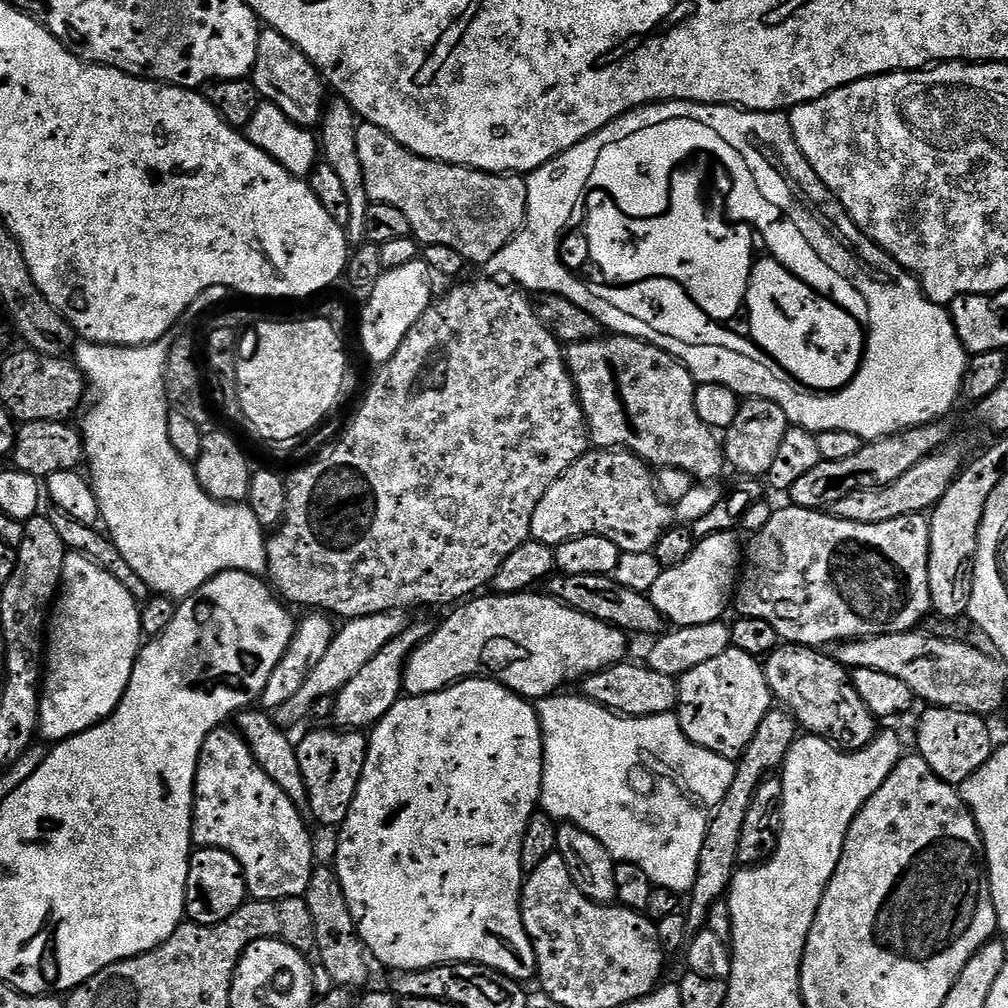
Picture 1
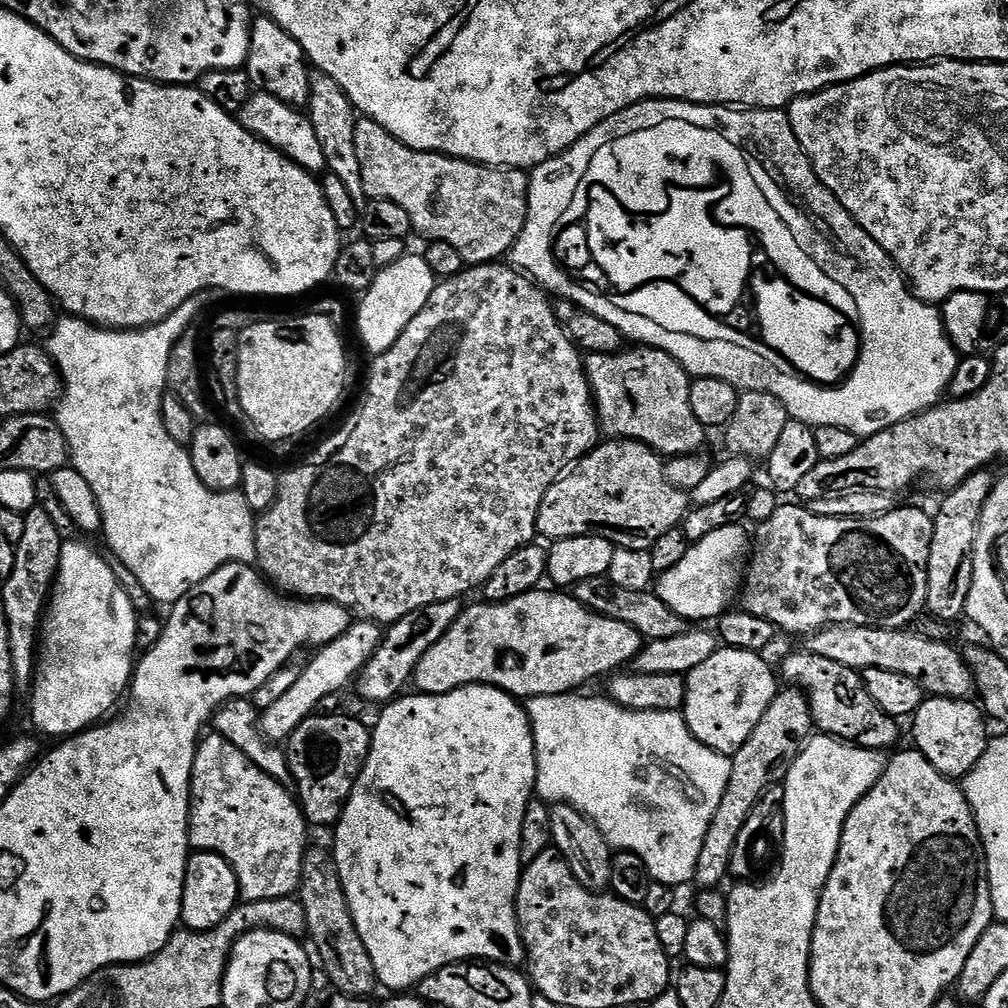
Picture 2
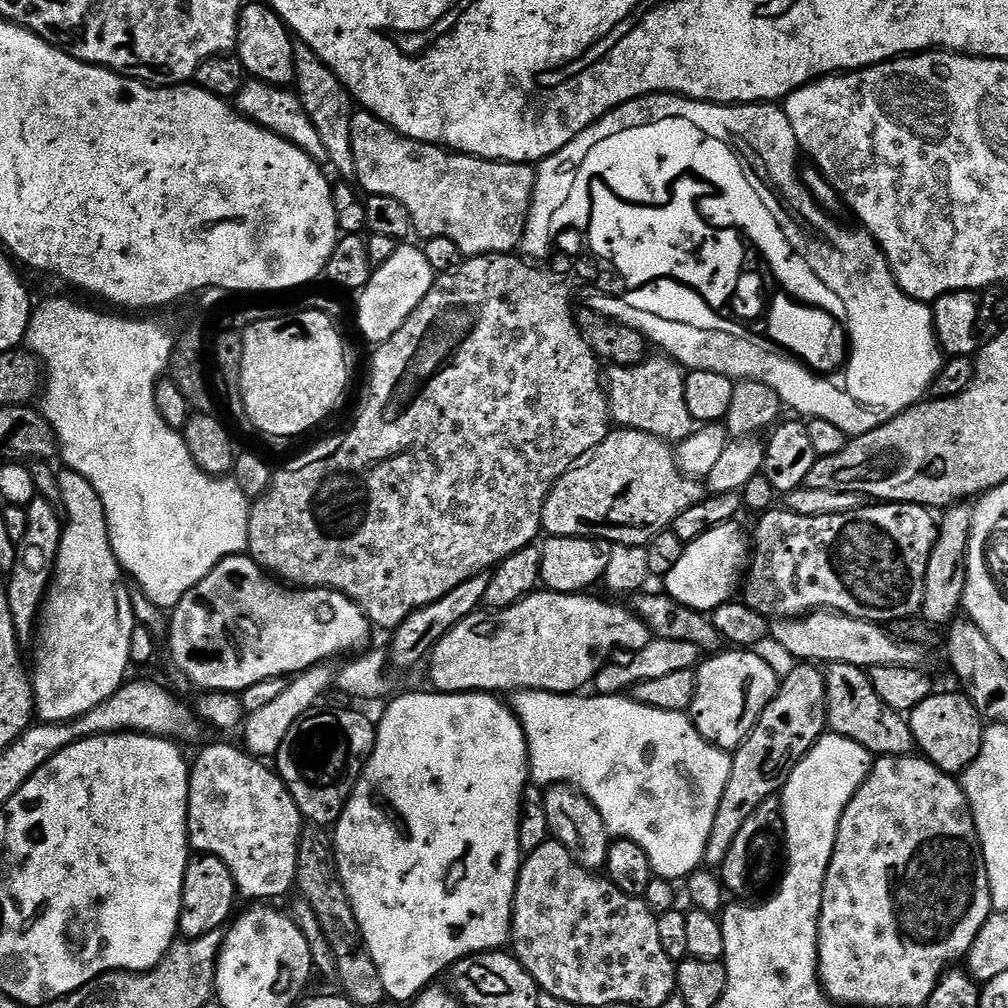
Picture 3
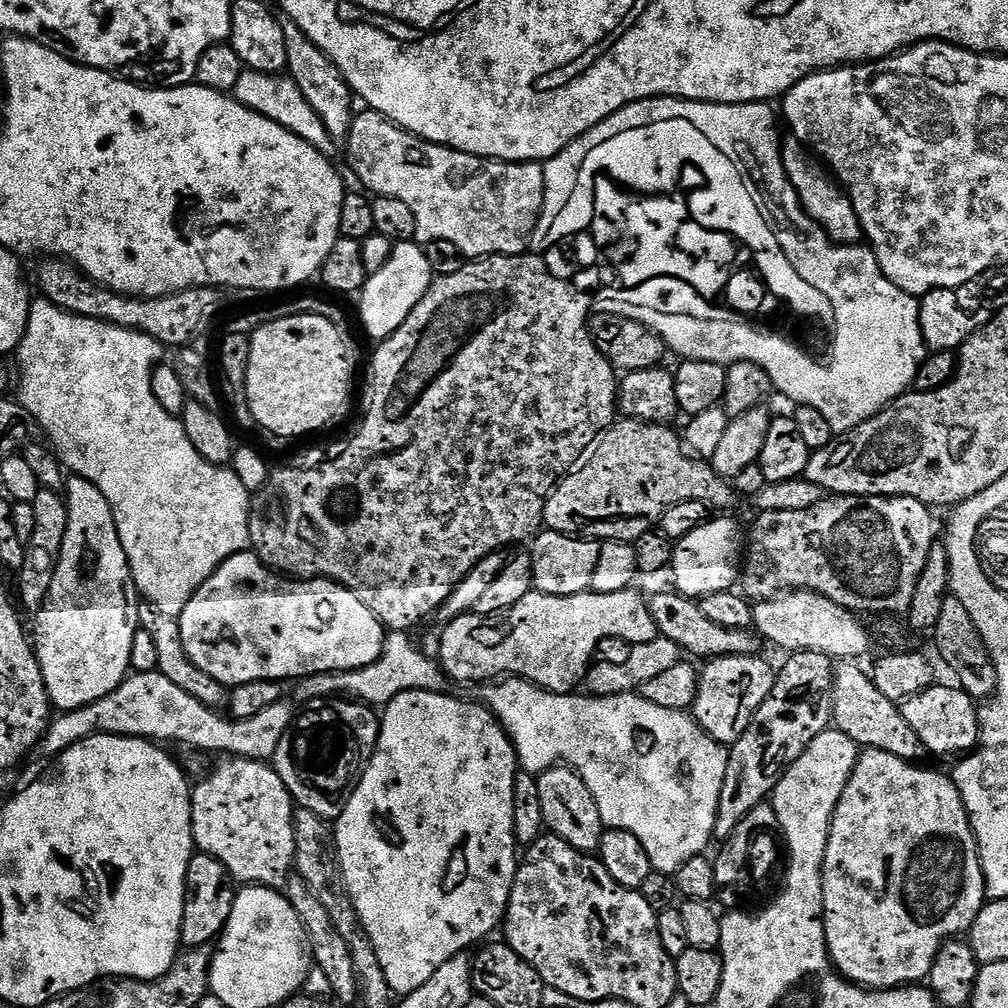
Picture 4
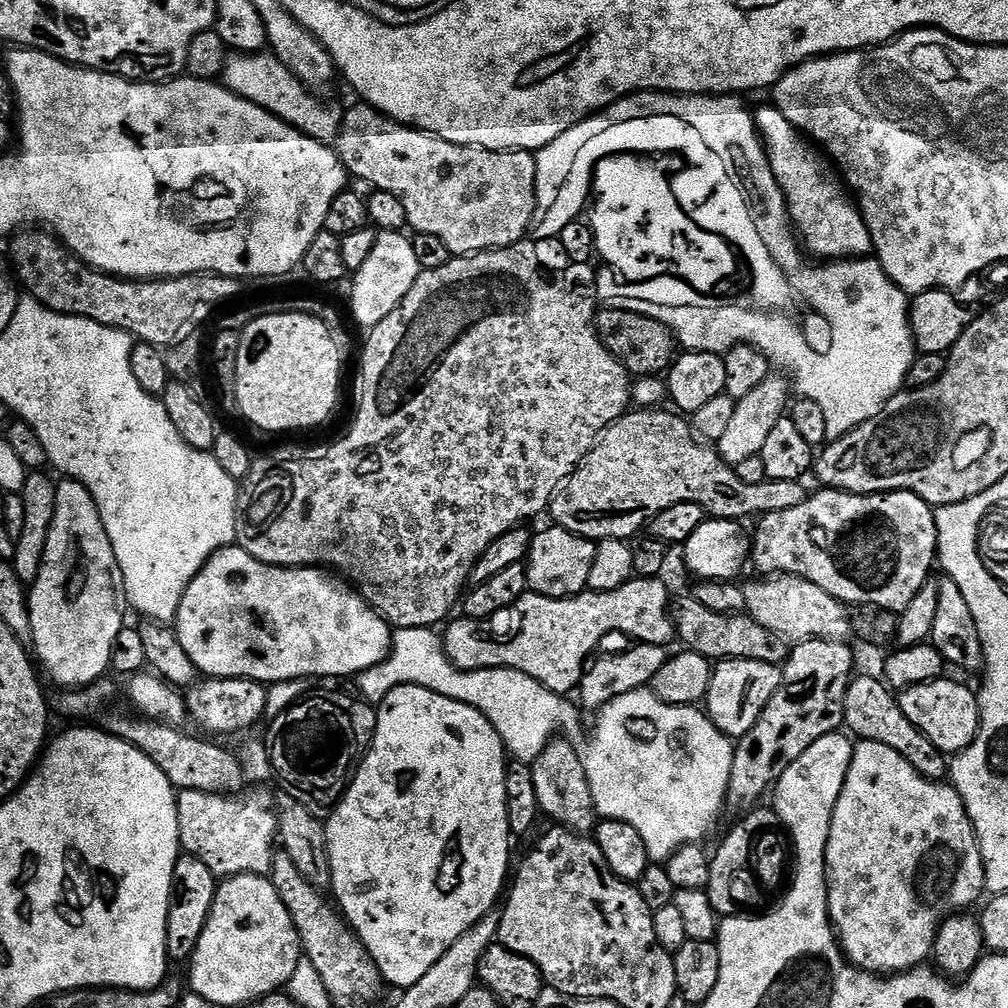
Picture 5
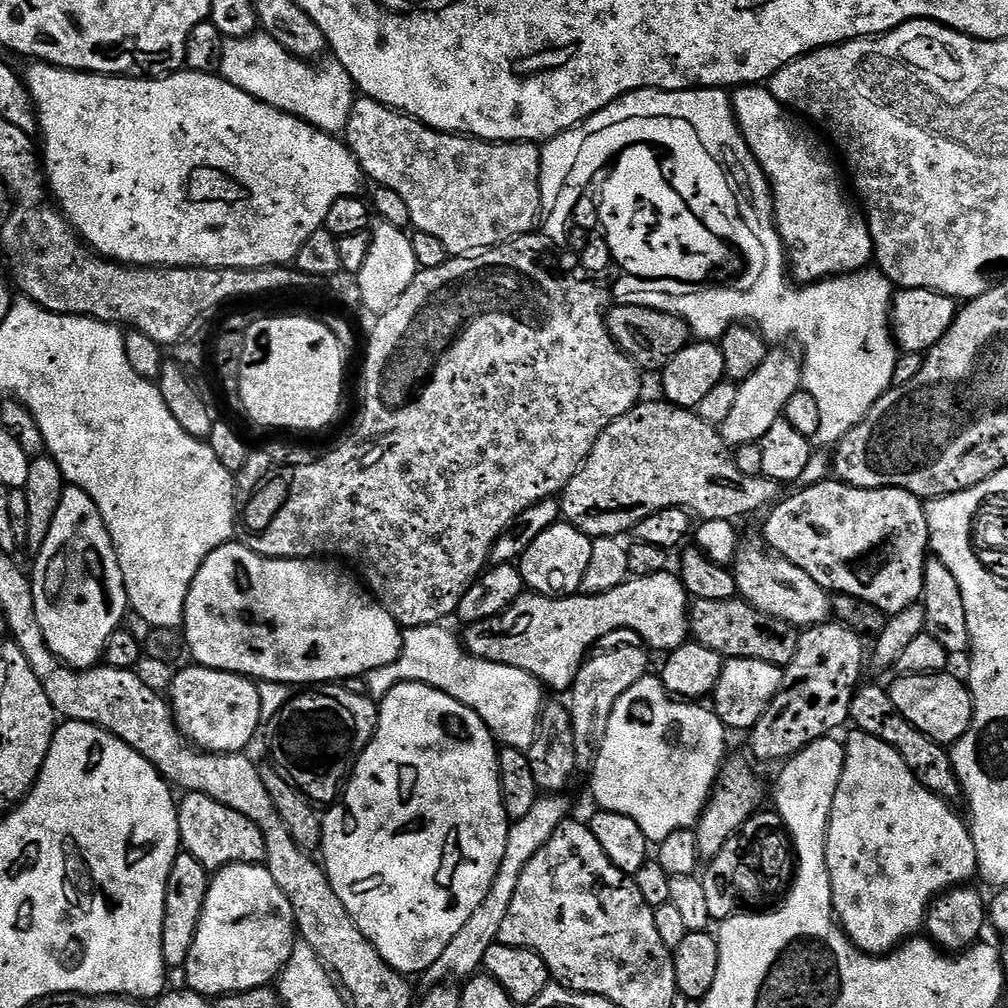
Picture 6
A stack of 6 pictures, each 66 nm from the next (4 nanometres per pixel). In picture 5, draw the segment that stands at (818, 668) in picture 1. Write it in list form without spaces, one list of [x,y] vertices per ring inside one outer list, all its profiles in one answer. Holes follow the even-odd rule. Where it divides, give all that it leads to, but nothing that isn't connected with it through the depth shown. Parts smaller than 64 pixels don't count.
[[[860,675],[853,679],[844,699],[844,724],[853,737],[882,742],[890,746],[890,750],[898,750],[898,754],[902,754],[902,758],[906,758],[906,762],[910,762],[910,766],[914,766],[914,770],[918,770],[918,774],[922,774],[927,780],[940,782],[949,775],[949,757],[938,750],[938,746],[934,746],[930,738],[926,738],[926,734],[922,734],[922,730],[918,730],[918,726],[914,726],[914,722],[906,718],[906,714],[902,714],[899,699],[883,679],[875,680],[872,676]]]

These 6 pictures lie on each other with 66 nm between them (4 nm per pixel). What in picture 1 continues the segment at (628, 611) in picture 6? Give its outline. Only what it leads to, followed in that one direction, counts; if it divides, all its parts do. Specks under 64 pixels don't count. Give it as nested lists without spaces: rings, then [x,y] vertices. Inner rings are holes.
[[[532,590],[519,592],[513,596],[497,596],[495,594],[484,596],[485,594],[480,594],[475,598],[469,599],[467,602],[461,603],[459,606],[453,607],[449,611],[453,612],[441,624],[437,623],[435,625],[432,635],[427,640],[423,640],[420,647],[414,649],[408,656],[408,663],[404,665],[404,692],[408,696],[424,696],[427,692],[441,692],[442,689],[448,688],[451,684],[458,684],[461,680],[487,678],[489,680],[497,680],[500,684],[505,684],[511,692],[517,692],[518,695],[524,697],[529,702],[539,702],[547,698],[547,696],[559,693],[563,689],[560,688],[563,684],[568,684],[571,680],[576,680],[576,682],[583,681],[585,676],[593,676],[595,672],[601,672],[610,666],[621,663],[627,657],[624,655],[628,652],[629,637],[621,628],[615,628],[614,625],[602,622],[590,614],[582,614],[578,610],[566,606],[563,600],[551,594],[535,596],[536,594]]]

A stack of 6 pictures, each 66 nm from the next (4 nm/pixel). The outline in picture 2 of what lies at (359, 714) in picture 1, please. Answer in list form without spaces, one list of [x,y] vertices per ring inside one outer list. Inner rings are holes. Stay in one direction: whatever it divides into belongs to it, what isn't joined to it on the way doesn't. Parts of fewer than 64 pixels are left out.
[[[460,600],[434,602],[430,606],[422,606],[422,610],[410,610],[410,614],[394,622],[383,633],[378,650],[374,650],[370,662],[355,681],[354,689],[356,688],[357,694],[372,704],[380,704],[379,706],[397,699],[407,689],[404,687],[407,684],[409,687],[410,681],[415,677],[422,654],[426,654],[426,650],[430,650],[430,646],[434,646],[434,642],[438,642],[438,638],[442,638],[442,634],[446,634],[450,626],[454,626],[461,611]]]

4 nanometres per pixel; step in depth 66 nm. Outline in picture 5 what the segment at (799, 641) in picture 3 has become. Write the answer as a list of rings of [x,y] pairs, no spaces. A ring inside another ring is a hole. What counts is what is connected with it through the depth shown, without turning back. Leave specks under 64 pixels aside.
[[[772,574],[767,578],[756,578],[753,584],[743,585],[746,598],[747,615],[753,616],[762,626],[768,630],[774,630],[774,634],[784,637],[789,642],[802,640],[843,640],[847,641],[853,635],[850,612],[845,605],[834,599],[822,586],[814,586],[814,582],[803,580],[800,576],[787,574]]]

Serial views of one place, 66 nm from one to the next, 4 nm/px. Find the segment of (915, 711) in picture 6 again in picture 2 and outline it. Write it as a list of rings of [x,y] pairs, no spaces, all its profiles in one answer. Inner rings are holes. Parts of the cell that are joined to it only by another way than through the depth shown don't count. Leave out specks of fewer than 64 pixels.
[[[929,695],[916,715],[911,717],[910,724],[912,736],[916,739],[915,751],[922,753],[930,762],[930,766],[934,766],[934,770],[949,778],[963,778],[970,770],[974,770],[990,739],[989,721],[979,703],[971,699],[955,700]]]

